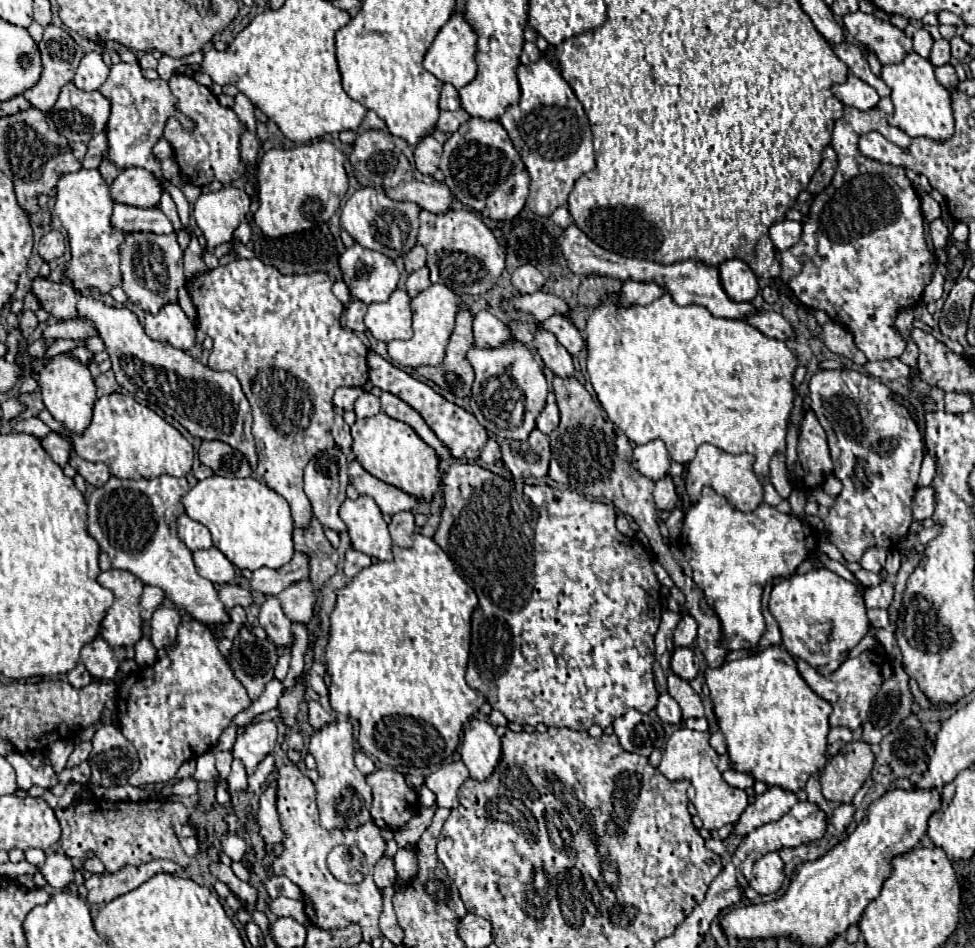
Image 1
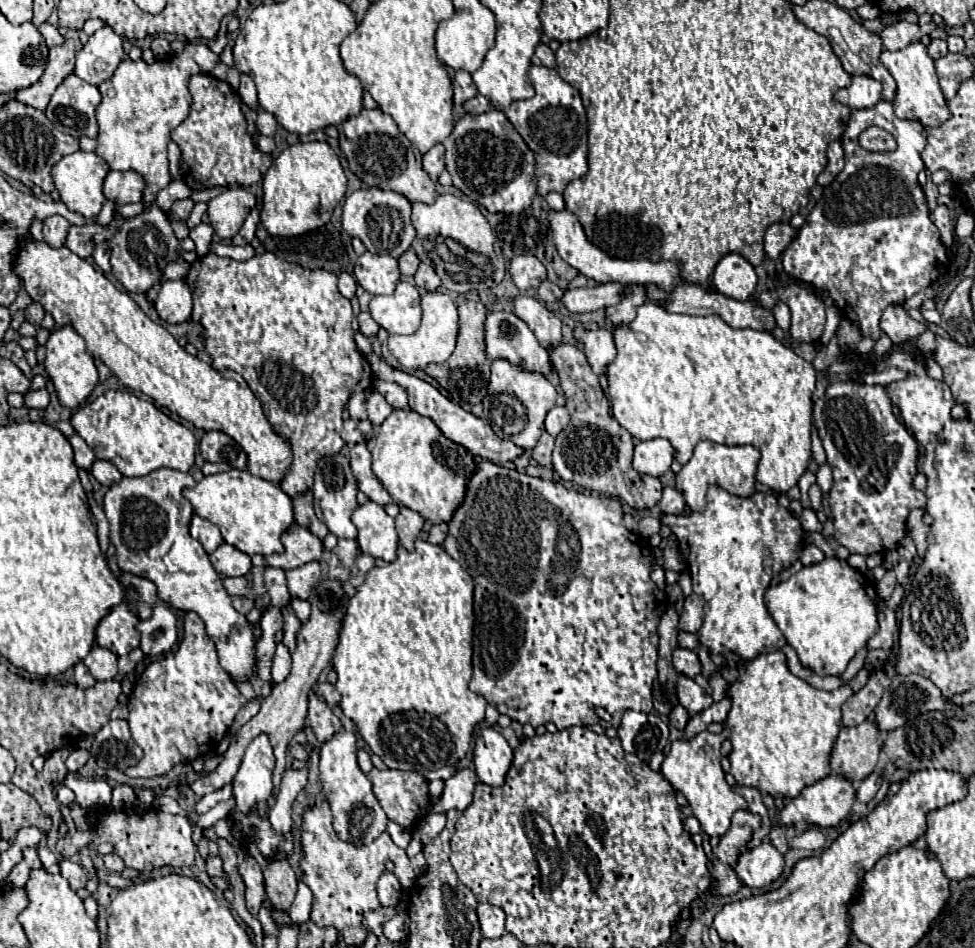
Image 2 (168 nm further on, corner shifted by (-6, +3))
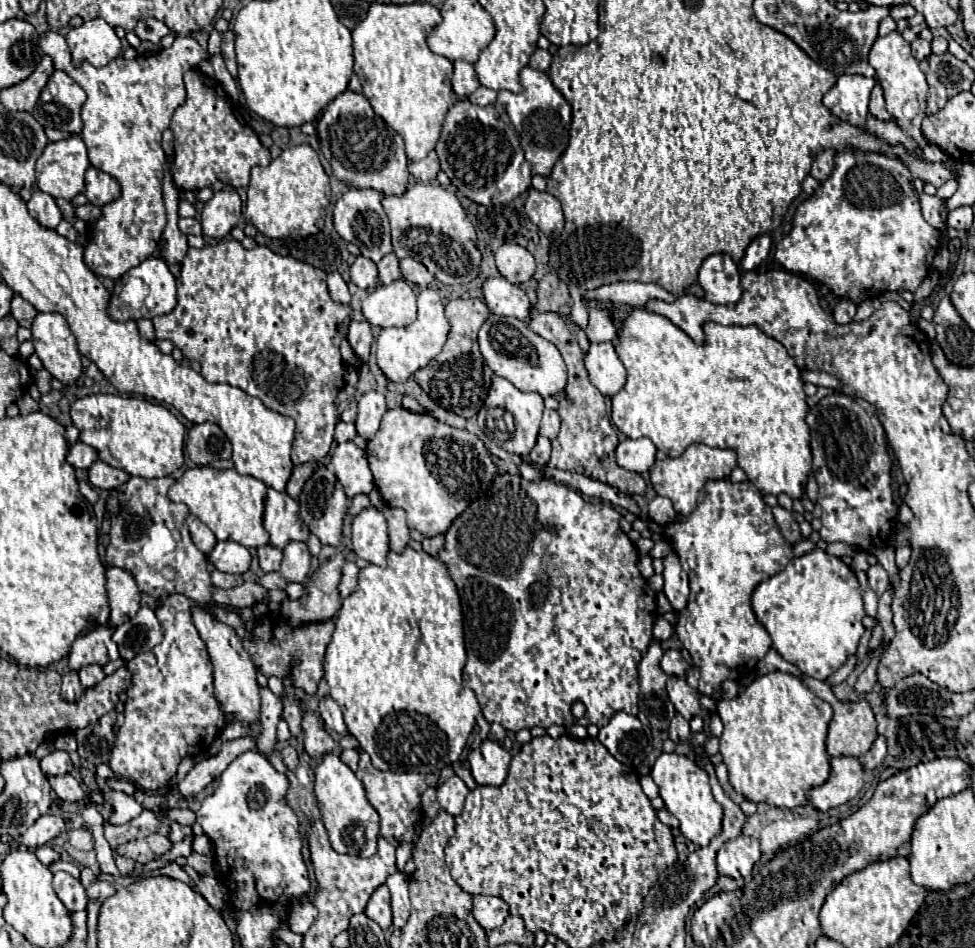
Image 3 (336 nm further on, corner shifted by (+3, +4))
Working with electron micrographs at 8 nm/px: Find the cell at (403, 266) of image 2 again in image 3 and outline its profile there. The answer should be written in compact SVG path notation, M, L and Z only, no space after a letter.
M394 254L384 256L376 266L378 266L378 280L380 280L380 284L390 284L390 282L402 278L400 268L398 268L398 258Z

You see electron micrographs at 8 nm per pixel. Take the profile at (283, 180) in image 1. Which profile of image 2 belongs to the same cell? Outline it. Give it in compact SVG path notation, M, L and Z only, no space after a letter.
M311 141L311 143L297 143L287 147L279 153L279 157L273 161L273 165L267 169L263 177L263 211L261 211L261 223L271 235L279 237L291 237L291 235L303 235L307 231L313 231L325 223L329 223L335 205L343 199L347 191L347 177L341 167L341 161L337 153L331 149L329 143Z

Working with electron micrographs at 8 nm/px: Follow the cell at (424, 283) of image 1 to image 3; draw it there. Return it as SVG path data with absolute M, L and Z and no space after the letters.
M410 256L400 260L400 272L402 272L402 278L406 282L412 282L412 284L416 284L420 288L430 286L430 282L434 280L434 276L426 270L426 266L422 262L418 262L418 260L412 260Z

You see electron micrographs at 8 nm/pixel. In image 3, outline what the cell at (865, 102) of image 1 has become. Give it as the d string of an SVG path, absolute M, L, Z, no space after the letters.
M842 74L836 84L824 94L824 106L842 122L864 126L868 116L868 98L876 80L866 76Z

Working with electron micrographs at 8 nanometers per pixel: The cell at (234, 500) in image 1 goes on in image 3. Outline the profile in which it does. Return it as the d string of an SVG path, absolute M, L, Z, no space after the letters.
M212 466L188 468L168 490L172 502L184 502L188 510L198 516L218 540L234 540L246 548L258 548L270 542L262 526L266 484L252 476L242 476L236 470L218 470Z

